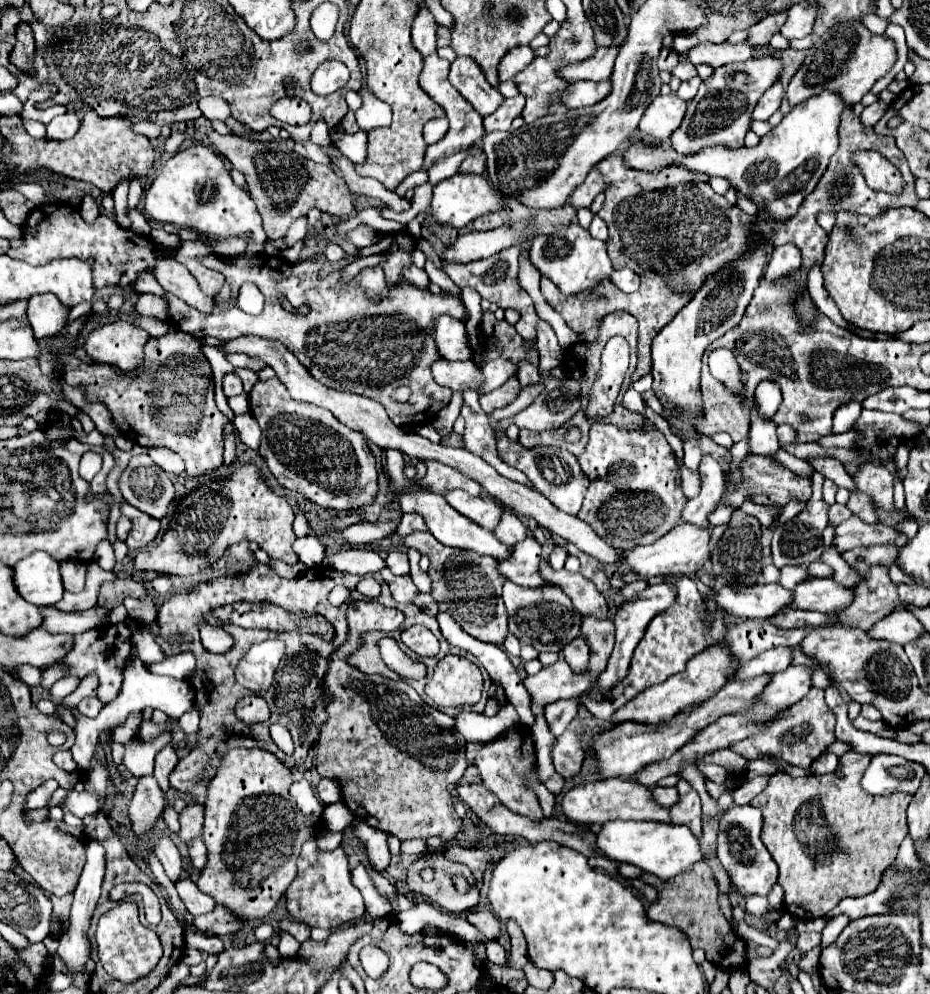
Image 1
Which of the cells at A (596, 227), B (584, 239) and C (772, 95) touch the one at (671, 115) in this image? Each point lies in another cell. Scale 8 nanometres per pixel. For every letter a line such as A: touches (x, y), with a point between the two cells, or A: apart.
A: apart
B: apart
C: apart

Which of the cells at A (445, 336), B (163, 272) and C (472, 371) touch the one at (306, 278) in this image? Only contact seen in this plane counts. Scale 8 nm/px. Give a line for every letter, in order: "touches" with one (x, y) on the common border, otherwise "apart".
A: touches (433, 328)
B: touches (189, 304)
C: touches (435, 379)

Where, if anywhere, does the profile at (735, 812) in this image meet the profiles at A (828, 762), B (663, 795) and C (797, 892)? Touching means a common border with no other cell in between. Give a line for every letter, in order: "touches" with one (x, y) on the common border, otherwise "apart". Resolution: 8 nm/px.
A: apart
B: apart
C: touches (763, 842)

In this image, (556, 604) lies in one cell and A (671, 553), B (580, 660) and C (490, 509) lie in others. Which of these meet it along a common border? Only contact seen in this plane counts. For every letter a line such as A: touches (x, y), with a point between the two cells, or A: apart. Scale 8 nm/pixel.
A: apart
B: touches (570, 641)
C: apart

